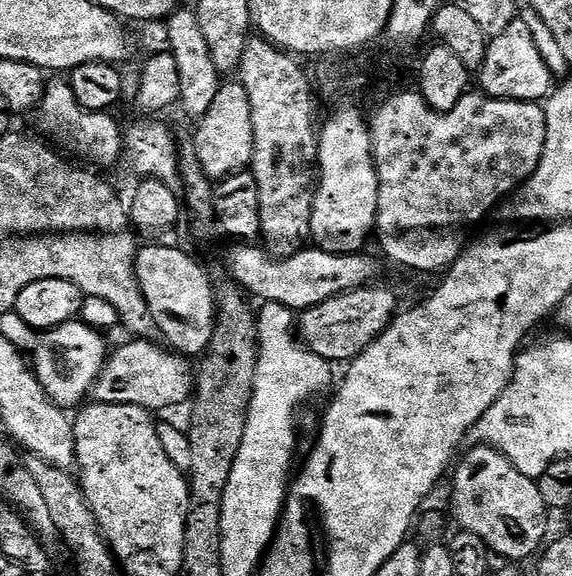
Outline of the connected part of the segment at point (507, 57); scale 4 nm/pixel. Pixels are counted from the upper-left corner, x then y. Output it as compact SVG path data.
M519 19L510 23L510 27L506 27L506 31L502 31L502 35L493 37L488 41L486 59L482 68L478 70L478 77L480 77L479 92L485 93L487 97L497 97L503 101L534 101L540 103L547 98L554 88L552 72L546 67L546 63L542 63L542 55L538 55L538 46L534 44L534 35L530 35L526 23L522 23Z

